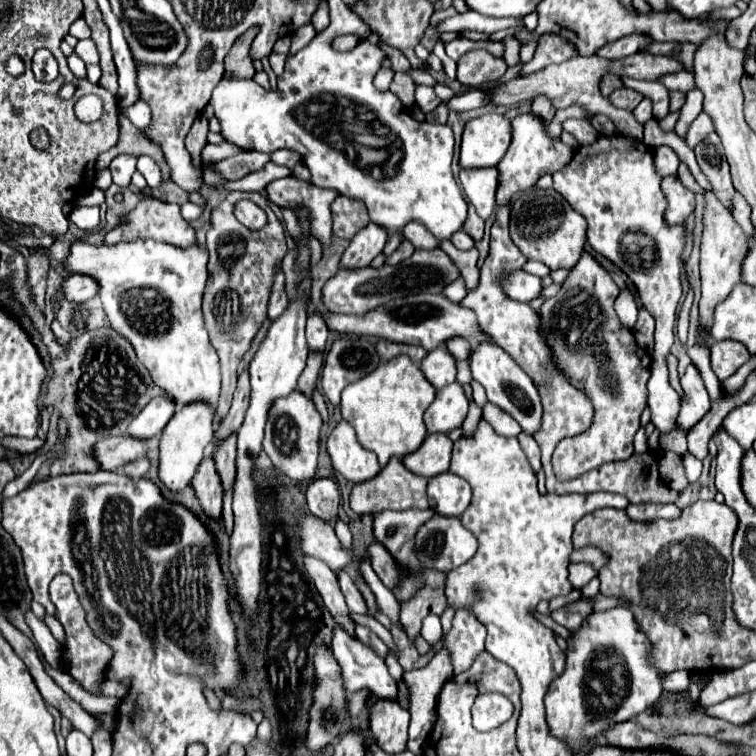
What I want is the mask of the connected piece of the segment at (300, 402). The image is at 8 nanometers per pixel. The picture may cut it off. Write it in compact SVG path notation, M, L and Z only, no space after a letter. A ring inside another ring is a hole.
M301 391L291 393L285 399L275 401L271 407L271 417L267 419L263 451L269 455L271 463L287 475L291 481L303 485L315 479L317 473L317 451L319 451L319 433L321 433L321 415L315 409L313 401L307 399Z

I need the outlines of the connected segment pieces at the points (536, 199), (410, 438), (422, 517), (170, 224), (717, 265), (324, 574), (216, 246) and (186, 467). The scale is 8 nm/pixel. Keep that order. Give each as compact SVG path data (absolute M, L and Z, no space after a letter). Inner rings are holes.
M531 189L511 203L511 239L527 259L541 261L551 271L573 269L585 251L587 221L555 189Z
M395 357L381 363L375 373L347 385L341 397L341 413L347 423L357 431L359 443L379 457L381 465L387 465L393 455L407 455L421 447L427 437L423 423L425 409L433 403L435 389L425 379L421 369L409 357Z
M387 509L387 511L373 515L373 535L391 553L391 557L395 559L397 569L399 569L399 583L393 589L393 595L399 603L413 599L415 593L419 589L423 589L423 585L425 585L425 579L423 579L425 567L419 561L417 551L415 551L415 535L417 535L419 527L425 525L427 519L431 519L433 515L435 515L433 509L423 509L423 511L421 509L407 509L407 511L389 511Z
M139 199L137 207L128 213L127 222L107 232L105 243L114 245L121 241L137 239L157 239L178 247L190 247L197 243L196 231L181 217L179 205L161 201L161 199Z
M705 193L705 229L701 243L701 301L699 301L699 323L701 331L697 333L697 345L709 349L713 345L711 327L715 307L731 293L731 289L741 283L743 261L749 253L749 237L729 215L727 207L721 205L713 193Z
M305 555L303 557L303 567L309 573L309 577L311 577L313 585L317 587L319 595L323 597L323 603L327 605L333 619L339 625L343 625L343 629L349 629L349 633L353 633L355 623L349 619L349 609L347 609L347 605L343 601L341 589L339 589L337 581L335 581L335 573L329 569L329 565L325 561L321 561L321 559Z
M229 193L219 207L211 211L211 227L207 231L207 249L209 249L209 281L203 295L203 317L205 327L211 337L211 345L217 349L221 359L223 387L219 397L219 413L227 413L231 397L237 385L237 367L243 355L249 351L253 337L267 319L267 303L273 287L275 271L287 253L285 229L277 215L271 211L267 197L261 193ZM251 199L255 201L269 217L269 223L259 231L247 231L233 215L235 201Z
M187 405L187 409L175 411L173 419L163 429L159 441L159 479L169 491L179 493L191 485L193 475L205 457L205 449L211 443L211 437L213 437L213 421L211 421L211 409L207 409L207 405Z

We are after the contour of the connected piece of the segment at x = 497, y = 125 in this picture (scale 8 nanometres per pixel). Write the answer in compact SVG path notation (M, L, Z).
M483 115L465 125L461 143L461 167L495 167L511 145L511 119L505 115Z

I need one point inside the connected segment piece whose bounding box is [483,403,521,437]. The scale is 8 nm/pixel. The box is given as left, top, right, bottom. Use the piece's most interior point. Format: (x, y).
(500, 421)

